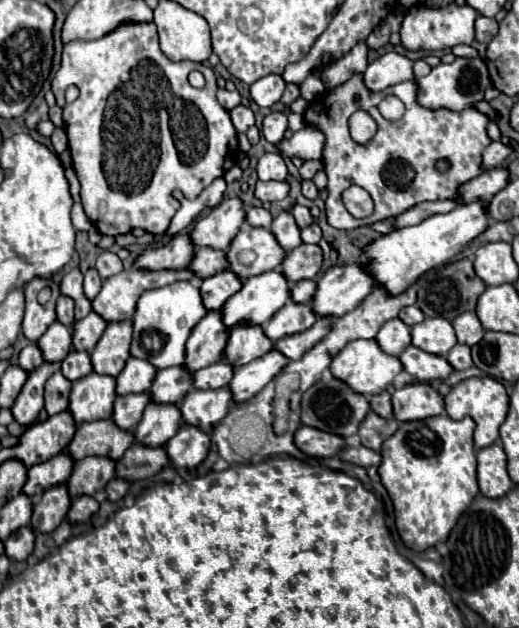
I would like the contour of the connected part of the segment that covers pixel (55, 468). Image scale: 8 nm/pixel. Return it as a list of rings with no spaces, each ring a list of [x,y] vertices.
[[[59,452],[51,460],[43,464],[35,464],[35,468],[29,468],[29,478],[27,478],[23,492],[31,496],[33,500],[37,500],[43,494],[43,490],[57,486],[57,484],[65,484],[67,476],[71,476],[73,464],[75,460],[71,460],[67,452]]]

